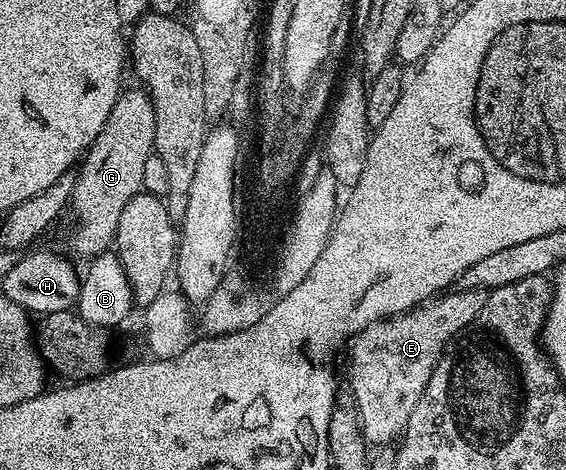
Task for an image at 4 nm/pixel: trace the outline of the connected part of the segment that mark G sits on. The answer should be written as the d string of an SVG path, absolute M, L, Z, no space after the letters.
M141 87L123 88L116 103L112 103L112 111L108 111L108 119L104 119L104 127L100 127L100 135L86 150L74 178L69 208L74 209L78 220L78 226L70 233L70 249L75 258L93 259L113 246L124 203L128 203L132 195L143 192L144 163L154 153L155 139L156 111L152 99Z

